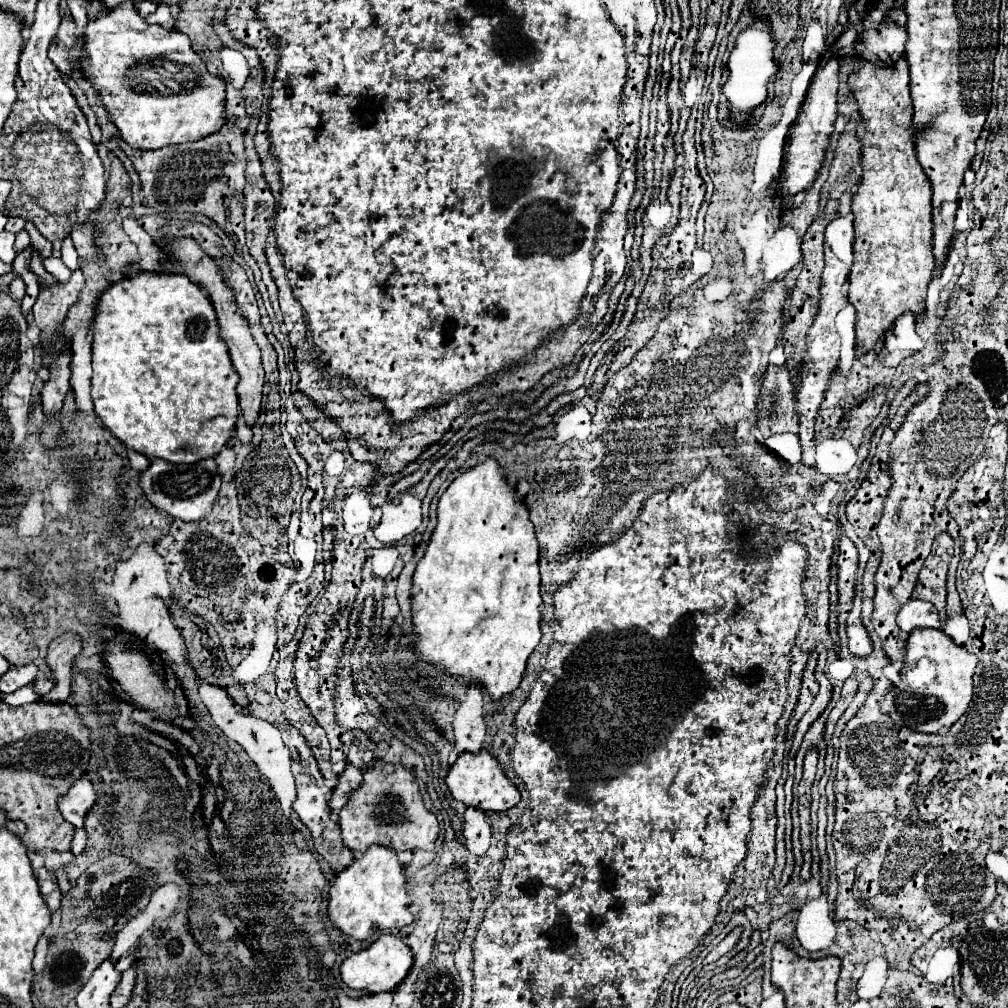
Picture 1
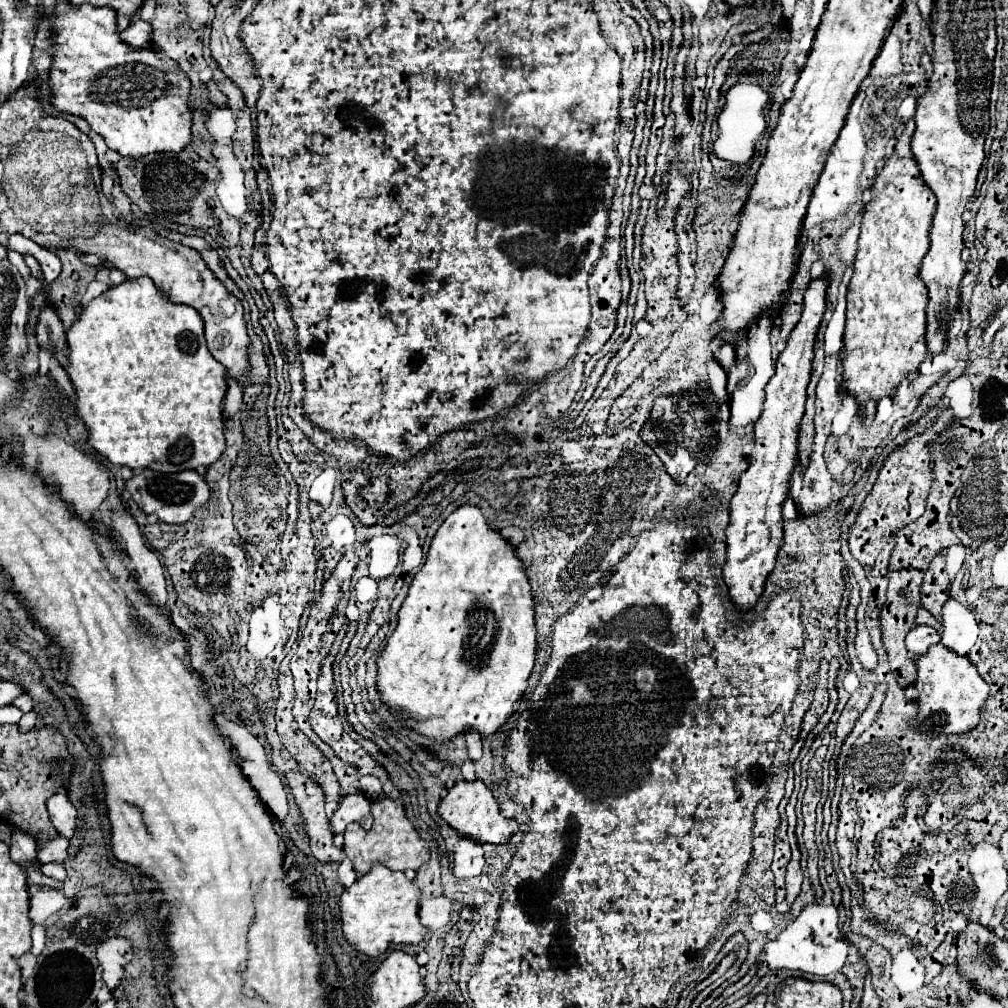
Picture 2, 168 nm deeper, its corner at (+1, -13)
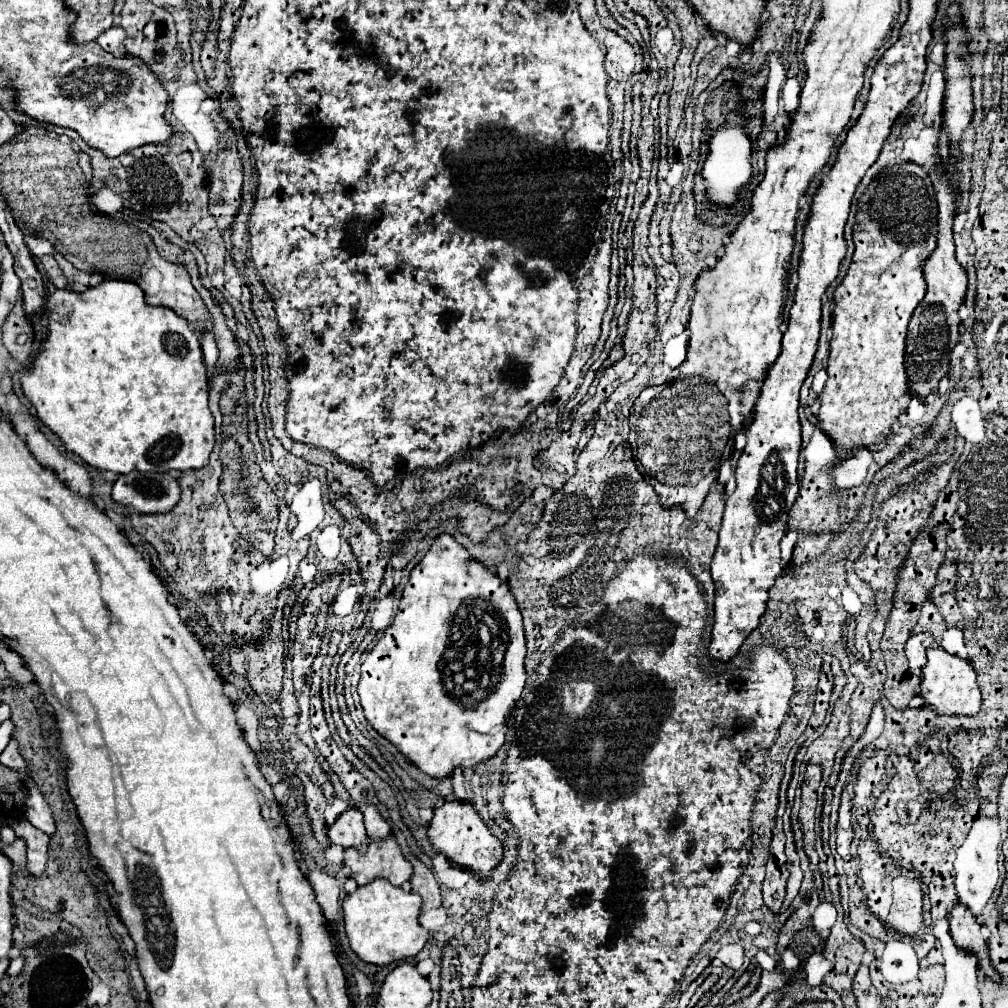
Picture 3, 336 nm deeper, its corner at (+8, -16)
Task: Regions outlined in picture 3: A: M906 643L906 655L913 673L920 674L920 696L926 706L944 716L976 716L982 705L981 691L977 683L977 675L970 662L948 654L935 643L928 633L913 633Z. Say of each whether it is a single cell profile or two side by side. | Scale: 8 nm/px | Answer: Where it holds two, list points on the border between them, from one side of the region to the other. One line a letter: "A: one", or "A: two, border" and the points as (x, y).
A: two, border (935, 644), (926, 650), (926, 659), (920, 669), (920, 673)

